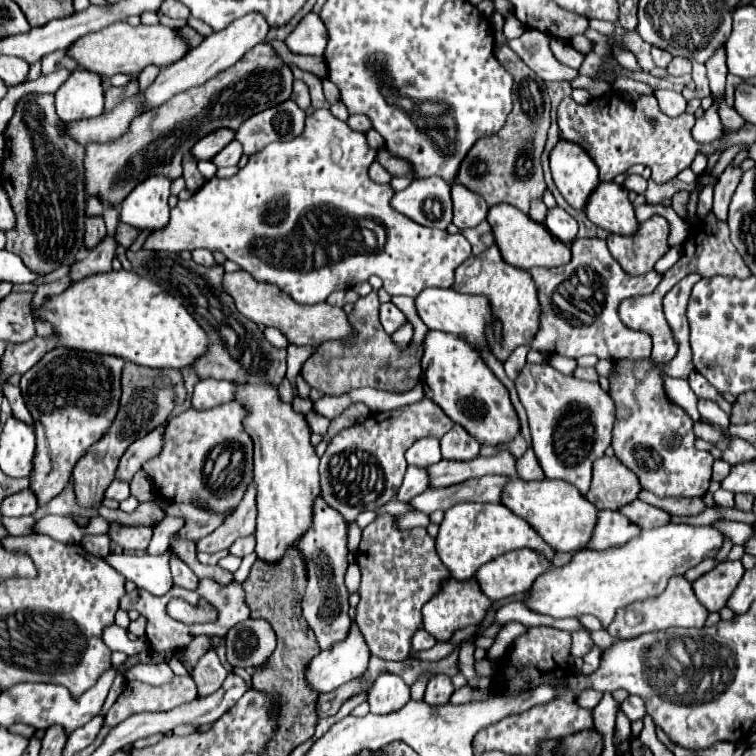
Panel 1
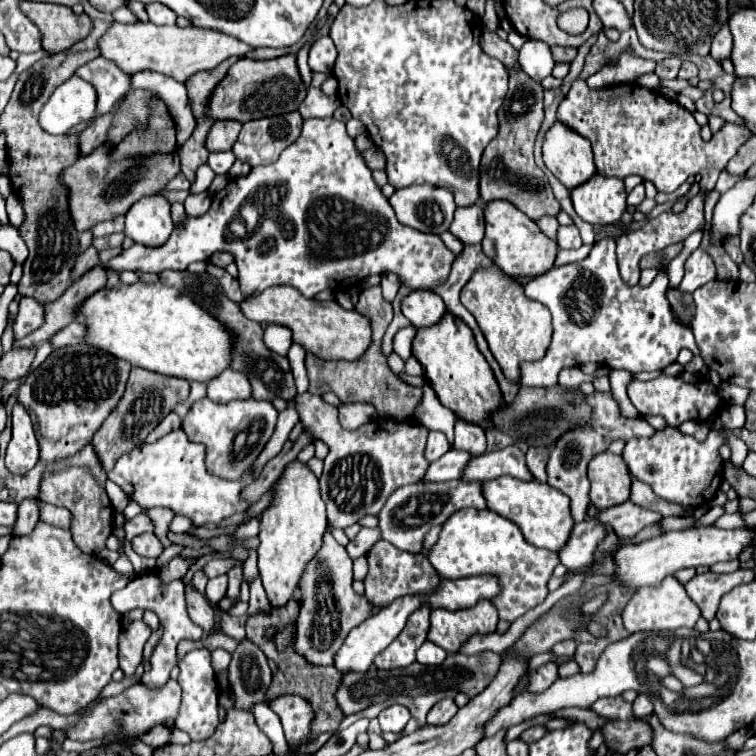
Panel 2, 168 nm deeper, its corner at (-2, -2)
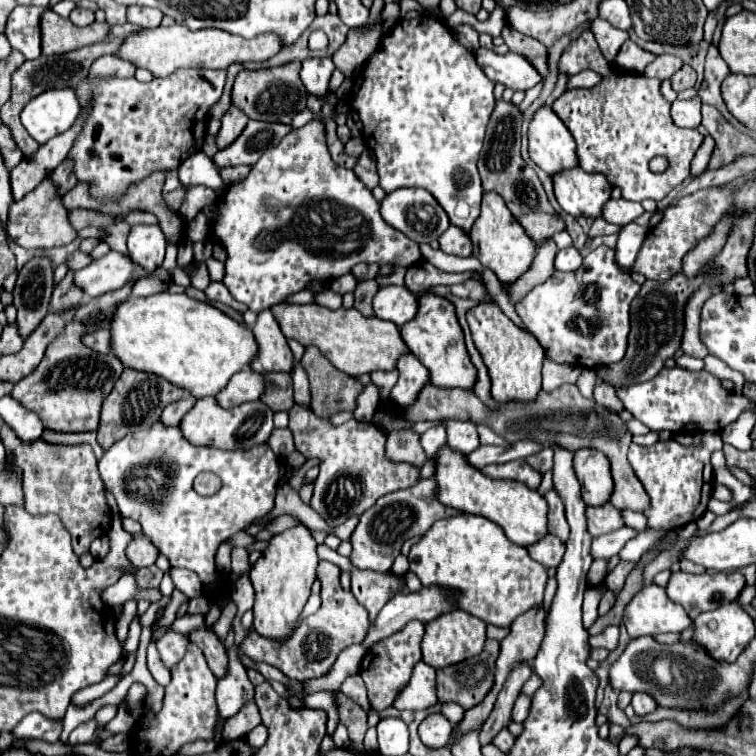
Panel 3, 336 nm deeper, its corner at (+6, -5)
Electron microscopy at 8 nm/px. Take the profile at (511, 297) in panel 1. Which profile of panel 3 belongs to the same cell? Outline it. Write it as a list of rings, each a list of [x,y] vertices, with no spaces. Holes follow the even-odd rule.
[[[483,299],[479,305],[469,309],[467,323],[491,377],[491,393],[499,403],[519,399],[531,401],[541,391],[541,365],[543,365],[543,347],[529,331],[517,327],[493,299]]]

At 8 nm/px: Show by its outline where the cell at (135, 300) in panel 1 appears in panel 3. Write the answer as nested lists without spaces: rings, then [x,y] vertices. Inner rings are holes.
[[[155,293],[149,297],[129,297],[121,301],[111,317],[111,353],[121,359],[129,369],[139,369],[145,373],[159,375],[169,383],[187,389],[191,395],[207,397],[217,395],[233,373],[241,371],[257,357],[257,343],[251,329],[245,323],[237,323],[209,303],[187,297],[185,293]]]

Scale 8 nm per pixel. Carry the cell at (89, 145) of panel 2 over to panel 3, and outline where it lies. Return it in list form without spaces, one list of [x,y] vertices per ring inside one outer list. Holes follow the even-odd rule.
[[[63,159],[63,161],[57,165],[57,169],[53,171],[51,179],[55,181],[55,185],[61,187],[61,193],[67,193],[67,191],[77,183],[77,177],[75,177],[71,159]]]

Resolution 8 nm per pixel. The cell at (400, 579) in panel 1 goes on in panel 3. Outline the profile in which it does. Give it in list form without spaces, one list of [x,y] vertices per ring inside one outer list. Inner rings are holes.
[[[417,620],[410,621],[407,627],[403,627],[395,635],[387,637],[385,641],[371,647],[371,651],[367,651],[367,655],[363,657],[361,677],[367,685],[367,693],[369,693],[369,701],[371,701],[373,709],[385,709],[385,707],[393,705],[397,693],[409,683],[413,665],[422,659],[419,645],[421,645],[424,632],[424,624]]]

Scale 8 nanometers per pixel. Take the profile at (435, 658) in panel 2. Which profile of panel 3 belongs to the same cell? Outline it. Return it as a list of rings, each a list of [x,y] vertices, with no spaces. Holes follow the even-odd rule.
[[[425,661],[413,667],[411,681],[395,699],[397,709],[427,709],[435,705],[435,669]]]

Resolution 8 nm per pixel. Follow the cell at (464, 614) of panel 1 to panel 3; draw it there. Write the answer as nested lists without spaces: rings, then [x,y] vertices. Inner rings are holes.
[[[461,609],[451,611],[447,615],[439,615],[437,619],[433,619],[431,623],[425,625],[425,635],[421,641],[423,659],[427,659],[427,663],[437,669],[437,667],[447,667],[451,663],[459,663],[463,659],[479,655],[479,651],[483,651],[483,643],[485,643],[485,627],[487,627],[485,621],[481,621],[475,615],[461,611]]]

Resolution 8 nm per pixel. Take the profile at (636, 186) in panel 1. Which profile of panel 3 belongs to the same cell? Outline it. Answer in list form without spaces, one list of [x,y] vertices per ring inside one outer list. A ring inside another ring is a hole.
[[[623,197],[621,199],[611,199],[611,203],[607,203],[607,207],[603,209],[603,217],[609,223],[615,223],[615,225],[621,225],[621,227],[635,221],[641,213],[643,213],[641,203],[627,201]]]

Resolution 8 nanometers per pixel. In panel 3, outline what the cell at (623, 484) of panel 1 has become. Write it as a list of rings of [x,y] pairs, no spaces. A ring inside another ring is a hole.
[[[579,449],[573,457],[575,475],[581,483],[583,501],[591,507],[601,507],[611,499],[613,477],[609,471],[609,459],[595,449]]]

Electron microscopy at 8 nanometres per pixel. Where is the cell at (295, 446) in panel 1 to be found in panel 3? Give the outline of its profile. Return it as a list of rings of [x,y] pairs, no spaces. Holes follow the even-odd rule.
[[[297,523],[295,527],[271,537],[261,559],[257,559],[257,563],[249,571],[249,577],[255,587],[253,625],[261,637],[285,639],[291,635],[297,623],[297,617],[309,597],[309,589],[315,581],[317,561],[319,561],[317,543],[311,531],[303,523]]]

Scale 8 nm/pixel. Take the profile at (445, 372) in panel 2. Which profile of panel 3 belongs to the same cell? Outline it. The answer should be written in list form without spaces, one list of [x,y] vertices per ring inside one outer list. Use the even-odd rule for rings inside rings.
[[[433,293],[419,295],[419,315],[401,327],[401,337],[409,351],[429,369],[429,383],[441,389],[473,389],[477,369],[473,367],[463,341],[463,329],[457,323],[455,307]]]

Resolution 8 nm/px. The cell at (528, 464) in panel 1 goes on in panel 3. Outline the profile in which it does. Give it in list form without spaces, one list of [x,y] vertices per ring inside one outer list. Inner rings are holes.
[[[545,447],[545,449],[541,449],[539,453],[525,457],[525,461],[531,463],[531,467],[533,467],[535,471],[545,473],[547,469],[553,467],[553,449],[551,449],[551,447]]]

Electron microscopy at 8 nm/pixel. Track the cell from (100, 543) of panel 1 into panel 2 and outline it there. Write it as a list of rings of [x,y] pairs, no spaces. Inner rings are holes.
[[[71,466],[67,470],[55,474],[43,474],[39,488],[39,502],[63,506],[71,512],[71,534],[73,542],[87,554],[99,554],[105,548],[107,536],[113,532],[113,516],[115,510],[107,498],[105,488],[91,476],[87,468]]]

